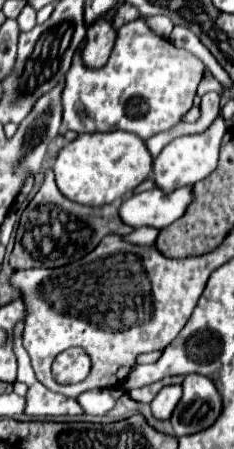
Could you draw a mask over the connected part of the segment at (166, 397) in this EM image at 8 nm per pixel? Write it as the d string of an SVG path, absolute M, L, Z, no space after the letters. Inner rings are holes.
M165 386L155 400L151 402L151 412L157 420L171 420L171 412L175 410L175 404L181 400L181 386Z

